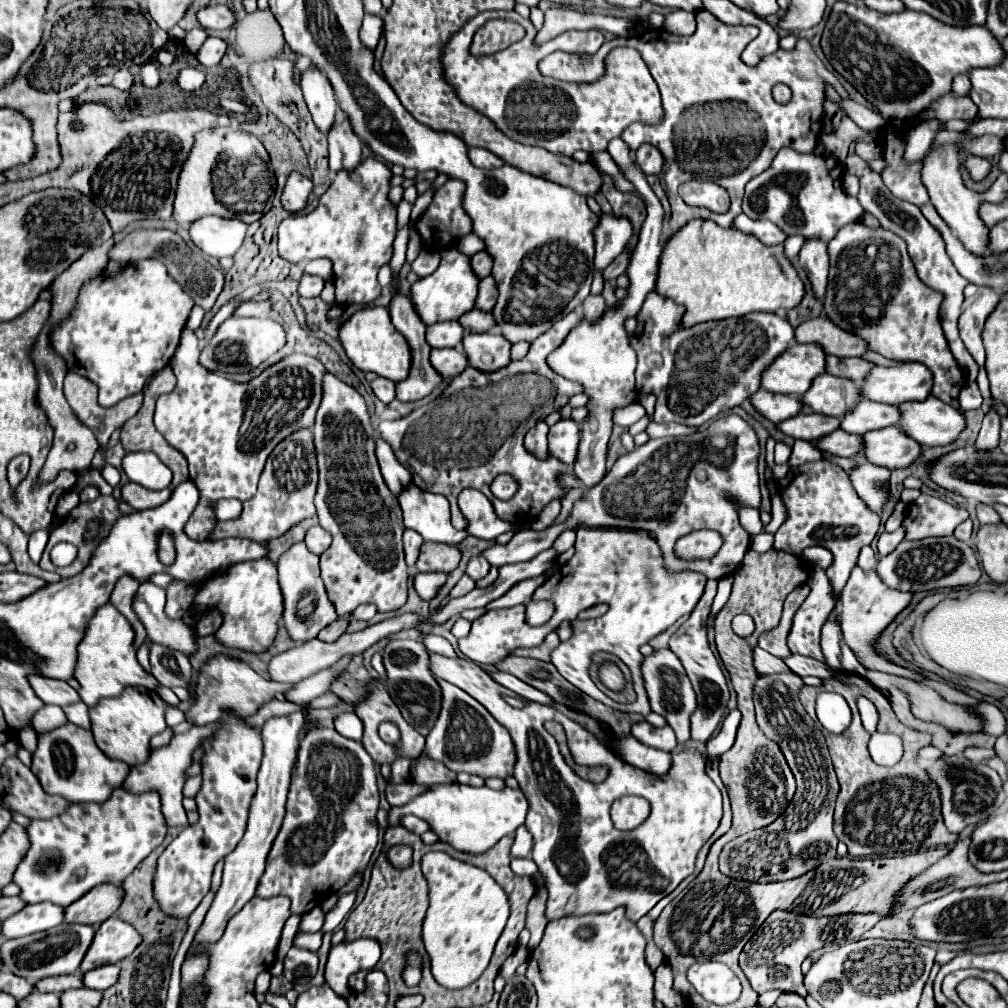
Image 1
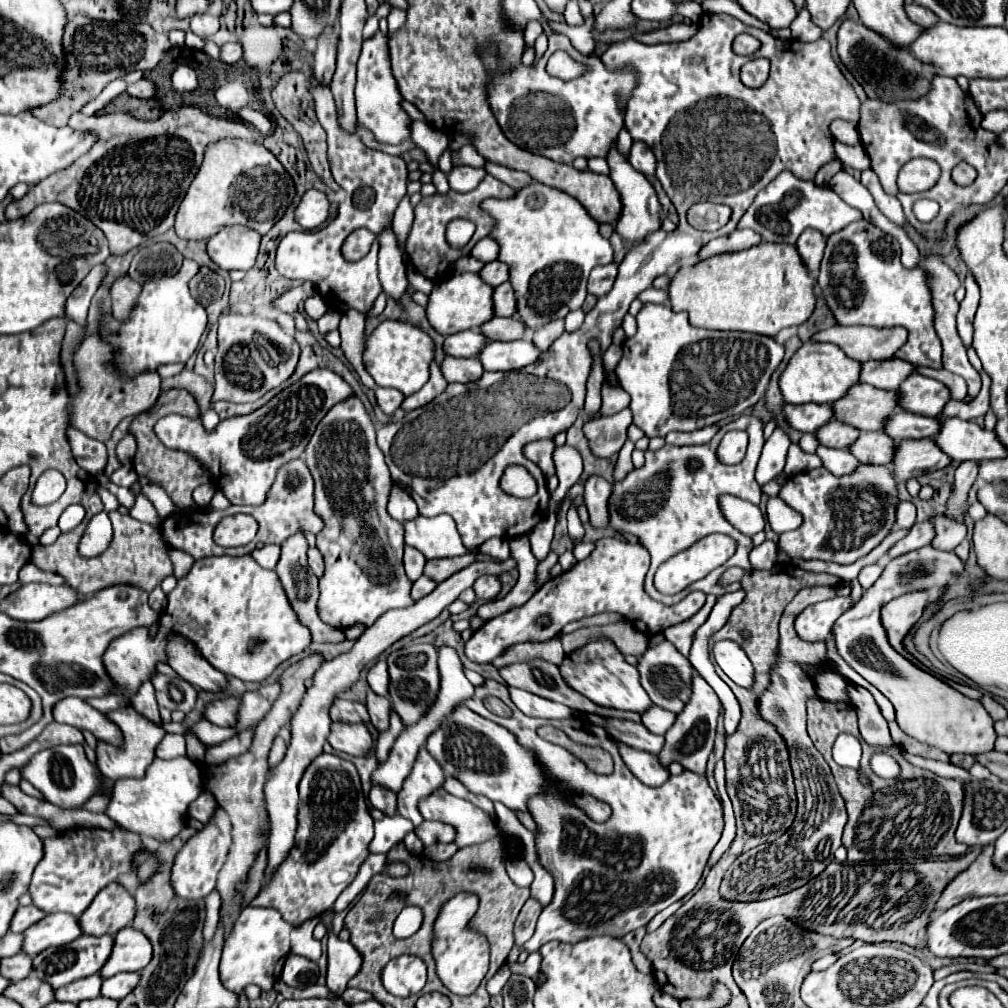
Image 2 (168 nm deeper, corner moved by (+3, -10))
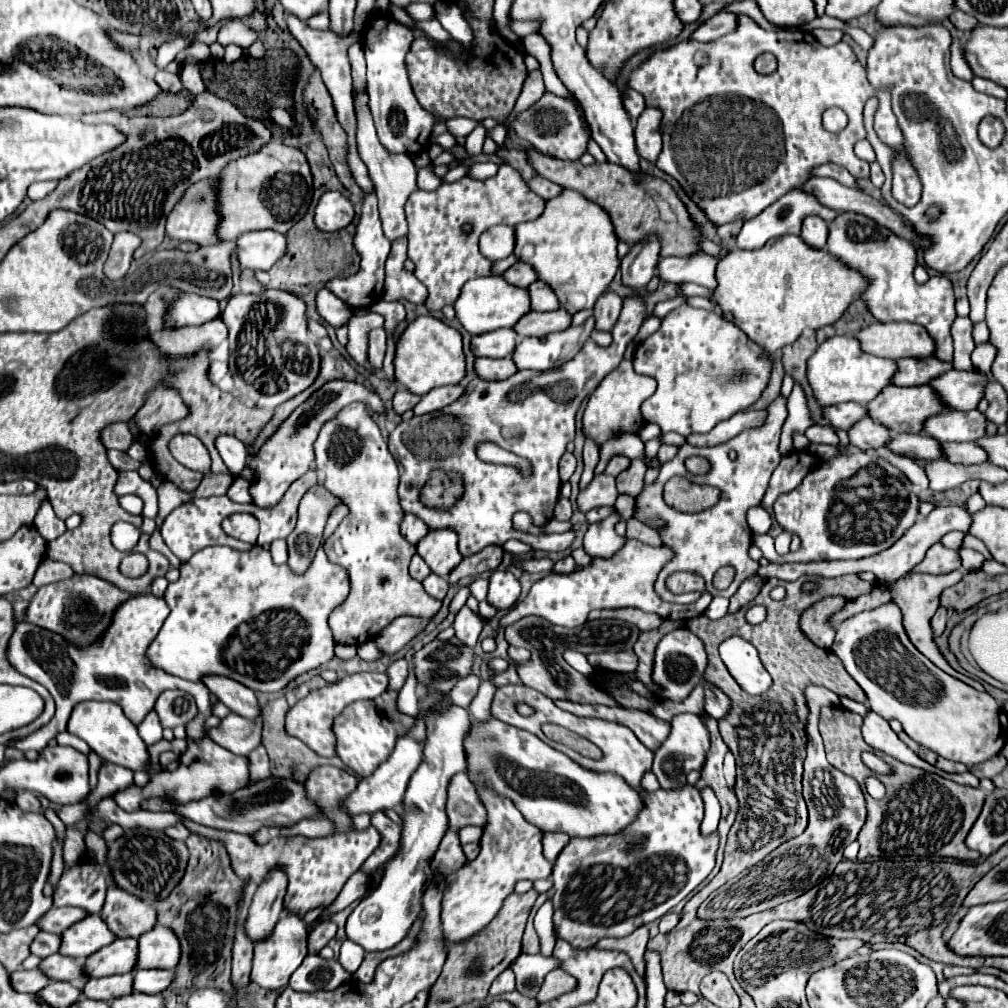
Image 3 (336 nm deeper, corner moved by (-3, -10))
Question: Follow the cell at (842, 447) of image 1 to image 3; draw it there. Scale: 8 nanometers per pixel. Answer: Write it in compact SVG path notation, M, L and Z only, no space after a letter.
M894 434L888 448L916 460L938 460L944 456L942 444L928 434Z

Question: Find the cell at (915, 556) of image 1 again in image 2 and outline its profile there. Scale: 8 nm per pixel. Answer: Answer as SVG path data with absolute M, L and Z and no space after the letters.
M924 546L902 554L890 560L882 576L868 590L864 590L862 600L836 620L834 636L840 656L894 704L896 722L908 736L936 746L948 754L980 754L990 752L996 740L994 720L988 716L982 704L952 690L946 682L920 670L910 660L892 650L880 624L880 606L886 602L914 590L940 590L952 586L962 574L964 564L954 552L942 552L932 546Z

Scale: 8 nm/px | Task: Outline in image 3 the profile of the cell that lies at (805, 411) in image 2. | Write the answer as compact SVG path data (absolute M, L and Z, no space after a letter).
M846 402L846 404L836 404L836 406L828 406L824 416L830 420L832 426L842 428L842 430L850 430L856 422L860 422L862 418L868 416L866 406L856 404L856 402Z

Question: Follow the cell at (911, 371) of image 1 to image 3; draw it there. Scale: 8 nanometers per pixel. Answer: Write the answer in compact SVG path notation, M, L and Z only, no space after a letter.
M950 370L930 386L944 398L952 410L974 410L984 398L988 374L980 370Z

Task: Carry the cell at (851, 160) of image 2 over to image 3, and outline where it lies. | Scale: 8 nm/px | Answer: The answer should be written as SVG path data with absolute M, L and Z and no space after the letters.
M860 140L860 142L856 144L854 152L856 152L858 158L862 158L862 160L866 160L866 162L874 162L874 160L876 160L874 154L872 154L872 146L868 146L868 140Z

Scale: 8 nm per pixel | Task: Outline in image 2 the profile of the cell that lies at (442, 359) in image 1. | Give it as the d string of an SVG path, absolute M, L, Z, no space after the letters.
M446 356L440 364L440 370L446 382L462 382L462 384L478 380L484 372L478 358L454 358L454 356Z

